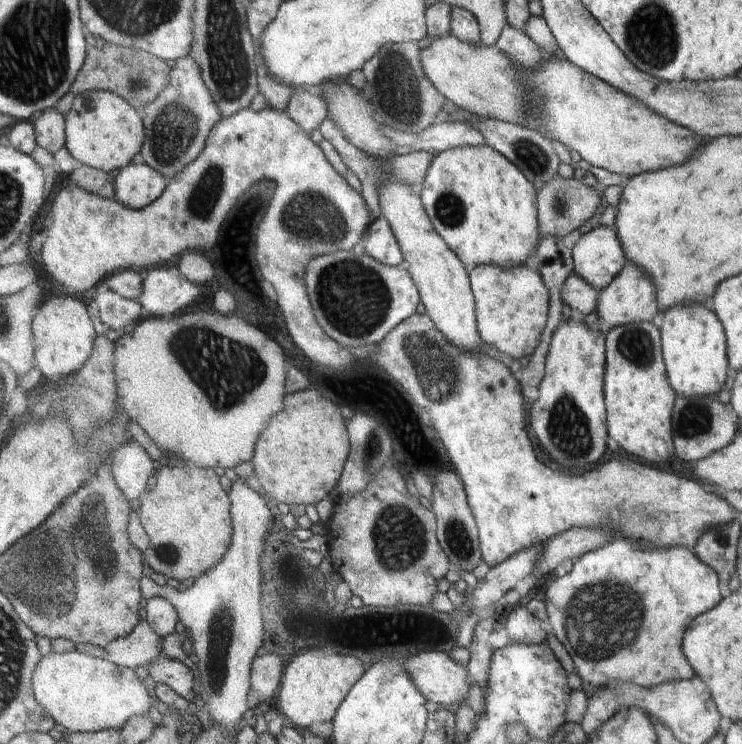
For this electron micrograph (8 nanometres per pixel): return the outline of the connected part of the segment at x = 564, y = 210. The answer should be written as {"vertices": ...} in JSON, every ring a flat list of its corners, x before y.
{"vertices":[[559,174,540,187,539,192,539,228,540,236,560,236,563,238,577,230,594,216,600,206,599,188,592,188,580,182,576,177,562,178]]}

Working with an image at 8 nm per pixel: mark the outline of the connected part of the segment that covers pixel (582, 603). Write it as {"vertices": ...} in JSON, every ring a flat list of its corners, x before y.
{"vertices":[[624,538,613,539,572,562,570,572,547,586,545,603,552,632,570,654,576,673,584,682,596,685,598,690,620,681,652,688,672,680,690,680,695,675,684,656,682,641,690,620,716,608,725,595,712,568,683,546,644,550,634,548,632,540]]}

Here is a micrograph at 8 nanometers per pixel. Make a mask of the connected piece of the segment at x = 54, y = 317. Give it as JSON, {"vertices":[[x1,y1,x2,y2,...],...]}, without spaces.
{"vertices":[[72,296,46,300,37,311,33,328,37,341,36,366,46,378,53,380,81,372,94,355,95,343,99,339,88,314,88,305]]}

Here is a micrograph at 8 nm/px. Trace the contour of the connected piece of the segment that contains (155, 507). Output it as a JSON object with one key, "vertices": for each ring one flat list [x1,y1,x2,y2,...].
{"vertices":[[192,463,185,464,180,466,180,468,172,468,172,466,167,466,162,468,159,472,157,472,154,486,151,490,144,496,143,503,140,511,141,523,149,537,151,538,151,544,148,549,143,552,143,556,145,562,150,565,154,571,158,573,162,573,168,579,176,579,177,581,184,580,192,580,195,578,198,580,202,577,202,574,206,572,206,570,213,569,218,566,218,564,222,563,228,555,228,552,231,550,231,544,233,543,235,529,233,526,233,515,232,515,232,500,230,494,224,490,224,486,222,486,222,471,216,469,204,469,199,468,198,465,194,465]]}

